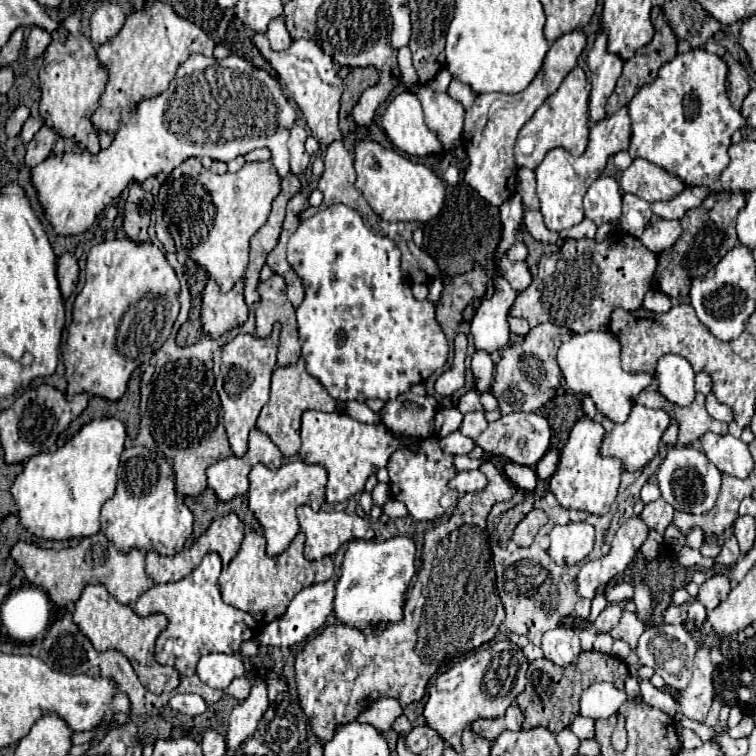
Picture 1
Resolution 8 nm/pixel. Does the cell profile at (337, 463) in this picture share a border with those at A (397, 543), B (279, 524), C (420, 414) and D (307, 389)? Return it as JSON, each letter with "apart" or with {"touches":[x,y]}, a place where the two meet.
{"A":"apart","B":{"touches":[326,472]},"C":{"touches":[397,436]},"D":{"touches":[300,423]}}

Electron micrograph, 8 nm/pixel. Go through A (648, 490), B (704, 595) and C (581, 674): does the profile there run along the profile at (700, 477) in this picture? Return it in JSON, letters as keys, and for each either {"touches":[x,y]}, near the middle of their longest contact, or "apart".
{"A":{"touches":[658,486]},"B":"apart","C":"apart"}

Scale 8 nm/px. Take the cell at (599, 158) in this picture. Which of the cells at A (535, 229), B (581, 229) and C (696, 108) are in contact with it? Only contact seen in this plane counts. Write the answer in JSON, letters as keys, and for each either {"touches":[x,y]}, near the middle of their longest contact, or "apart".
{"A":{"touches":[544,223]},"B":{"touches":[571,226]},"C":{"touches":[630,128]}}

